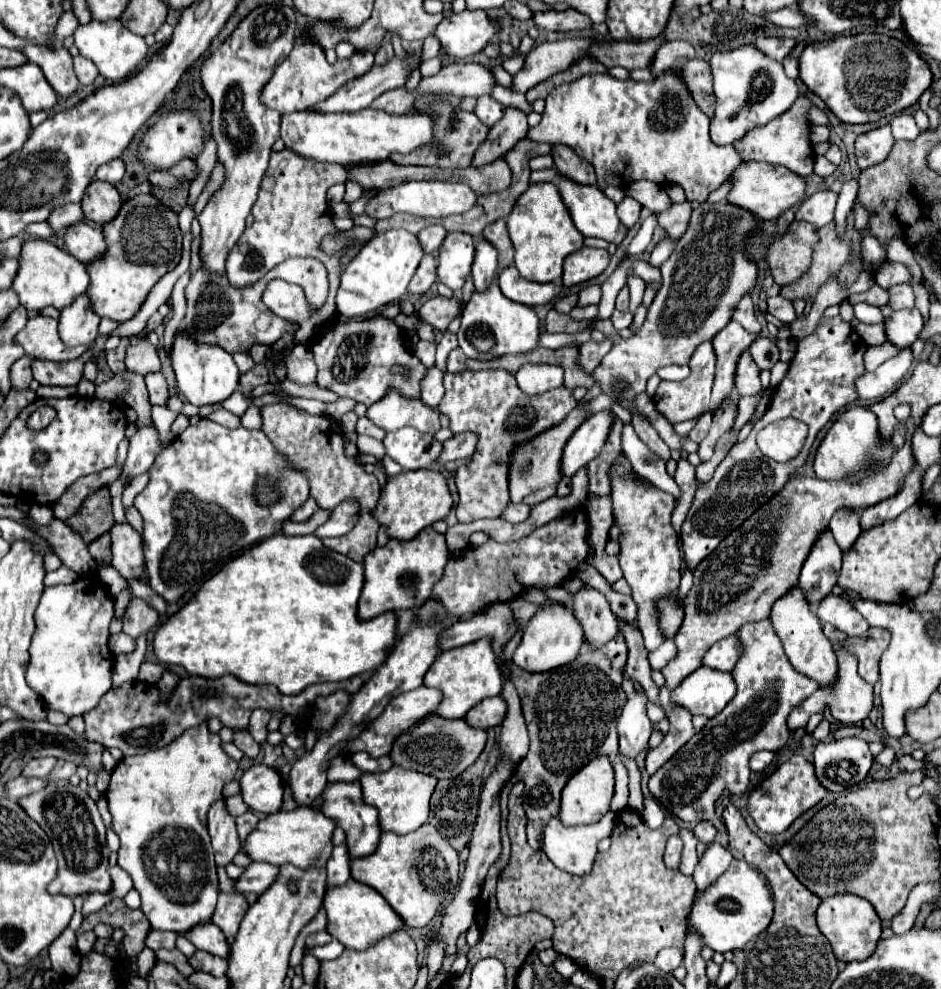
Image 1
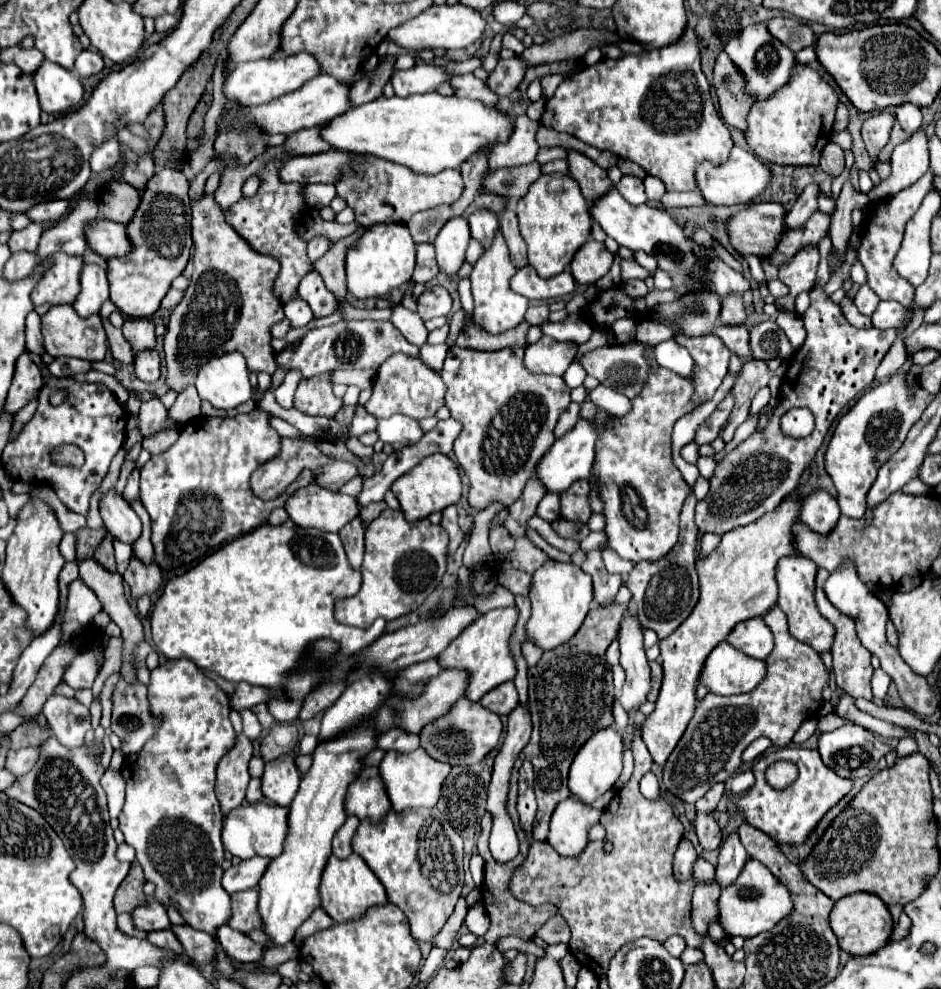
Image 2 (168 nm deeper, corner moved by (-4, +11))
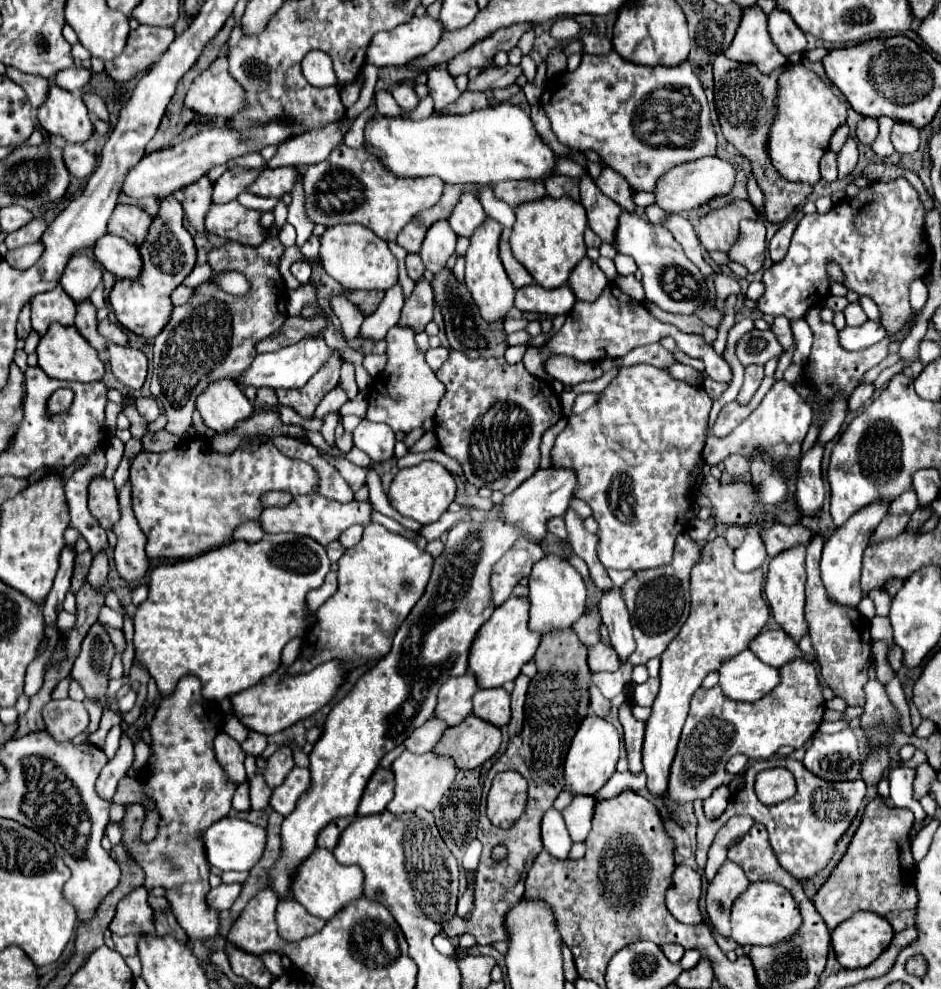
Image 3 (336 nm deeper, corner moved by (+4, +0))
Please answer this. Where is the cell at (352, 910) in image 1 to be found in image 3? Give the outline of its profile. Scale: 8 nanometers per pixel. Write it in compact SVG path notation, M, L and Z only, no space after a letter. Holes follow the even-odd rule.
M318 847L296 869L296 873L292 877L290 893L292 893L292 897L298 903L302 903L308 909L308 913L312 913L312 915L322 917L324 921L328 921L344 905L348 905L354 899L358 899L358 897L364 895L364 885L362 883L364 883L364 877L360 873L358 865L348 865L348 867L340 865L328 849L320 849Z

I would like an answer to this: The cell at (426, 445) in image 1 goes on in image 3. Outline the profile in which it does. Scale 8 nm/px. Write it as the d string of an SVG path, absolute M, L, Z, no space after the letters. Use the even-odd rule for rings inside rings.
M362 421L352 431L352 441L358 449L362 449L374 463L388 461L394 457L394 431L388 429L388 425Z

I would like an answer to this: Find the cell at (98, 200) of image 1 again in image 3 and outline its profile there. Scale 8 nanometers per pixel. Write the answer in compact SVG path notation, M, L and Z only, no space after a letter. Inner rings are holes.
M116 205L108 221L108 233L124 237L128 243L138 247L140 243L144 243L150 223L152 223L152 217L146 211L130 205Z

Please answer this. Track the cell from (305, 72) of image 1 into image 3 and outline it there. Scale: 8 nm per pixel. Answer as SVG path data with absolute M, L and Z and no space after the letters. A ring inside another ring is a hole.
M204 71L194 79L184 99L184 105L206 117L232 117L244 105L244 91L228 71L214 75L212 71Z

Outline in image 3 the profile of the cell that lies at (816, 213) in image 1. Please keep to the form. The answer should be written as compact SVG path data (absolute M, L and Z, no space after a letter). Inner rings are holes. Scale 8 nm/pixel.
M798 211L796 217L788 219L788 221L776 231L776 235L772 237L772 241L770 241L770 245L768 245L768 251L770 251L770 259L772 259L772 263L778 263L778 261L784 259L786 249L788 249L790 239L792 239L792 233L794 233L794 229L796 229L796 225L798 225L800 219L802 219L802 213Z

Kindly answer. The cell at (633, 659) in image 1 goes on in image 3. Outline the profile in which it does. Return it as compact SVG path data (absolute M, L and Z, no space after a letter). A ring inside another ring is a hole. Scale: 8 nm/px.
M648 679L646 683L642 685L634 685L634 701L636 705L646 705L646 707L652 707L656 695L658 695L658 689L660 689L660 681L658 679Z

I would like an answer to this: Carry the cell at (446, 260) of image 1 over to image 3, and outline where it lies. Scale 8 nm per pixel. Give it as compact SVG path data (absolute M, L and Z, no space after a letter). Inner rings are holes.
M436 221L422 241L420 257L424 267L430 269L432 273L438 273L440 269L446 267L446 261L454 253L454 247L456 247L456 233L448 225L448 221Z

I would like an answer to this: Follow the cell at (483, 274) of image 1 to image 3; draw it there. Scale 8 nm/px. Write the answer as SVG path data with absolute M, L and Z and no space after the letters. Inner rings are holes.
M464 191L460 195L456 207L452 209L448 223L458 235L470 237L474 233L474 229L482 225L484 219L486 219L486 213L484 213L478 197L472 191Z

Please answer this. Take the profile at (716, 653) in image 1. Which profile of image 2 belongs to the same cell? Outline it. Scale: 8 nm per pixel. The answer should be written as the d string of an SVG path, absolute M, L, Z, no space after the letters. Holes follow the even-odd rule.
M750 618L750 620L738 622L734 630L726 636L726 642L736 650L760 660L764 660L774 646L772 632L768 630L762 618Z

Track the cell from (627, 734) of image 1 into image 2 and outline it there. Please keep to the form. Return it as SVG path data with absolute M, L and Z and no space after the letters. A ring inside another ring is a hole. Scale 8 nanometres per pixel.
M634 616L624 618L620 624L620 666L626 670L626 684L618 696L622 708L638 712L650 692L650 666L644 656L640 624Z

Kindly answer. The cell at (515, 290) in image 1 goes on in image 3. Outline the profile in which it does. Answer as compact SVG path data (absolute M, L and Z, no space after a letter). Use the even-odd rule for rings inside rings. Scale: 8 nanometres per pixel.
M528 285L518 289L514 297L514 307L518 307L520 311L542 313L548 317L568 315L574 303L576 303L576 297L568 285L562 285L552 291L546 291L540 285Z

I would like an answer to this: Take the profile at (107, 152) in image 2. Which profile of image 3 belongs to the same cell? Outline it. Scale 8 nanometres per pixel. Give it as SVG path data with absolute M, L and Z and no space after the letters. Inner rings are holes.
M72 143L62 145L62 159L68 173L78 179L90 177L96 165L96 157L92 153L88 153L82 145L72 145Z

